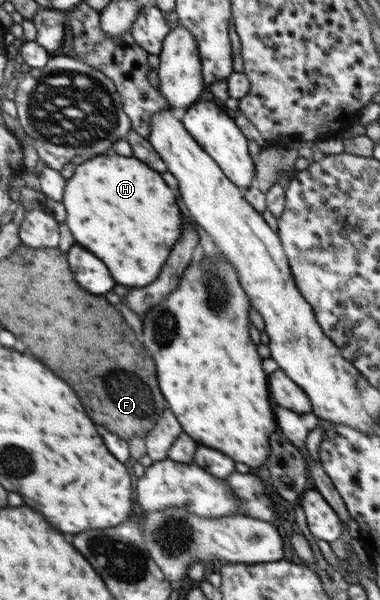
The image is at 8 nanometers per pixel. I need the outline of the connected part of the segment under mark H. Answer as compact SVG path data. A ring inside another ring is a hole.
M96 156L76 166L74 176L66 180L64 200L61 201L66 208L66 224L76 242L90 252L96 252L100 260L108 260L114 280L124 286L142 288L154 282L180 236L180 208L172 190L158 172L148 168L144 162L134 162L126 156Z

